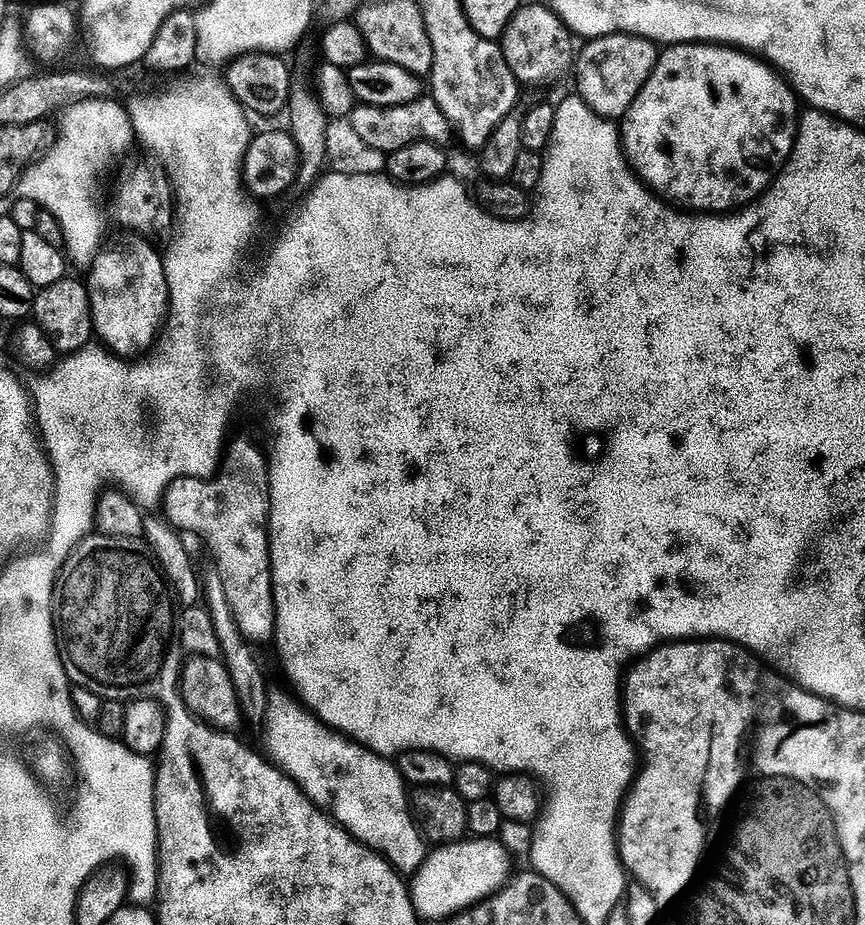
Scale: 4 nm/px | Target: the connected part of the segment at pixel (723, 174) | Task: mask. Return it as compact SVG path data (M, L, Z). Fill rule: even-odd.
M674 44L661 51L646 86L622 118L624 159L665 201L692 214L731 214L760 199L787 164L798 131L796 104L791 87L765 61L747 52L714 44Z

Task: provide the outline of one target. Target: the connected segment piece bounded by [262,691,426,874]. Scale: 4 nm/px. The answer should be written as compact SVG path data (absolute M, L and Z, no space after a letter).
M273 691L268 701L268 713L265 715L262 731L268 742L267 755L271 763L291 778L321 812L335 820L337 825L350 833L354 839L365 844L367 848L373 848L397 872L415 874L424 864L426 841L421 825L414 815L414 809L410 803L410 792L407 792L409 789L406 787L404 777L400 774L399 767L391 759L379 756L369 748L363 748L355 740L341 736L327 724L316 719L311 711L302 707L295 699L293 700Z

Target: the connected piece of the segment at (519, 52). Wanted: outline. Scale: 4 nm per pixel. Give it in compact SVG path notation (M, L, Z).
M525 3L510 18L504 35L498 43L505 56L506 65L514 74L520 86L528 88L548 88L555 80L569 79L574 68L573 33L560 21L560 16L547 3Z

